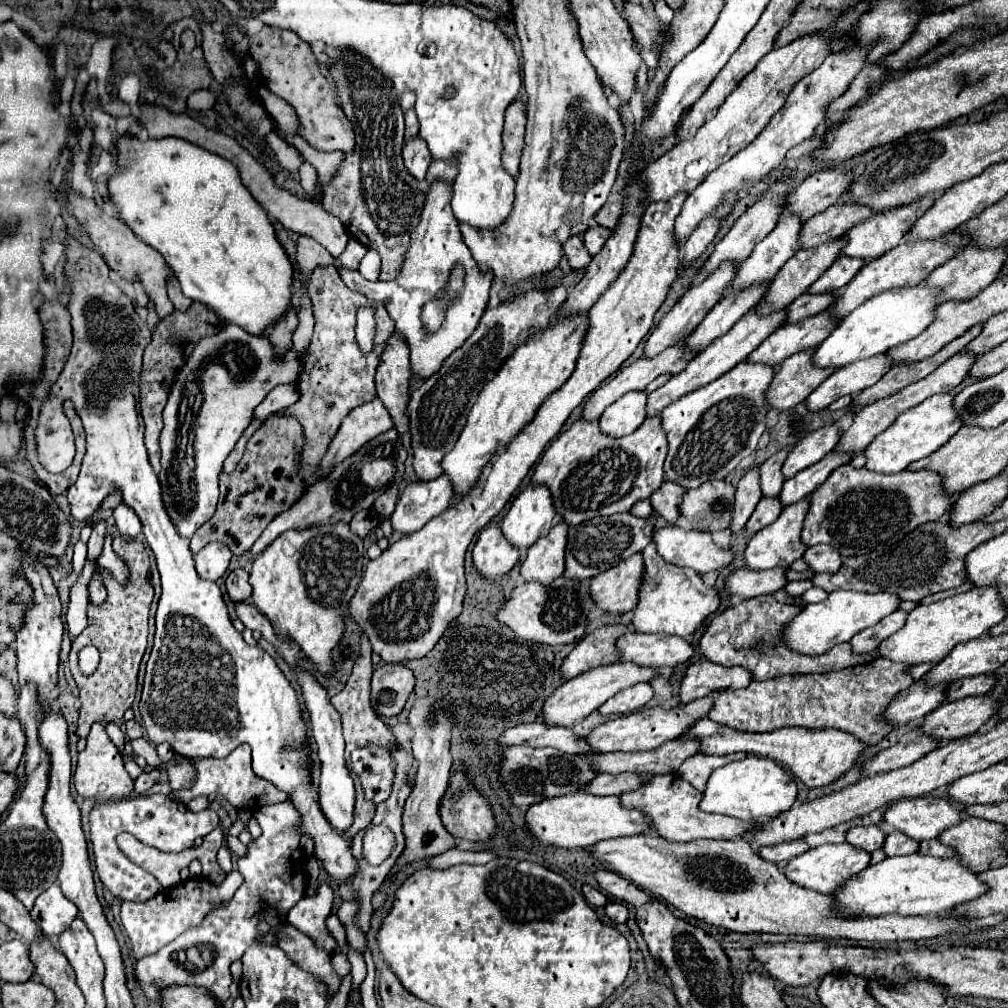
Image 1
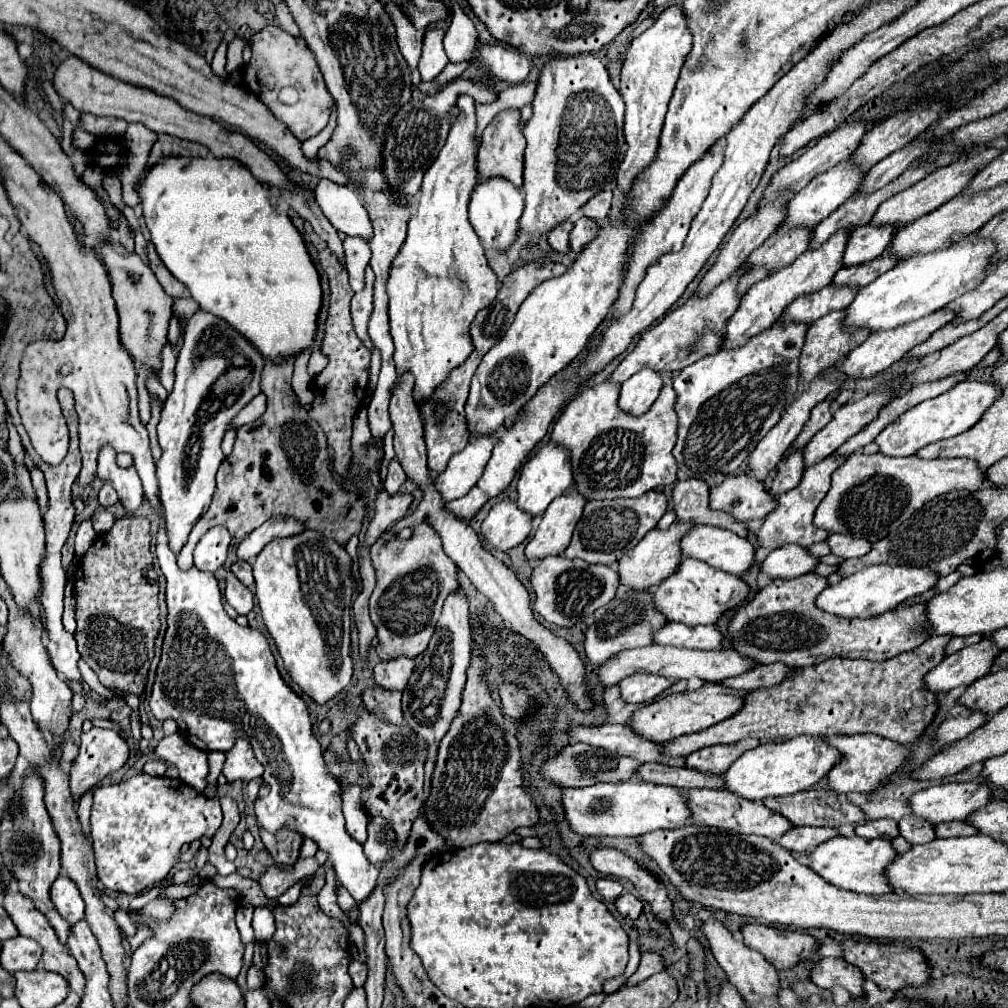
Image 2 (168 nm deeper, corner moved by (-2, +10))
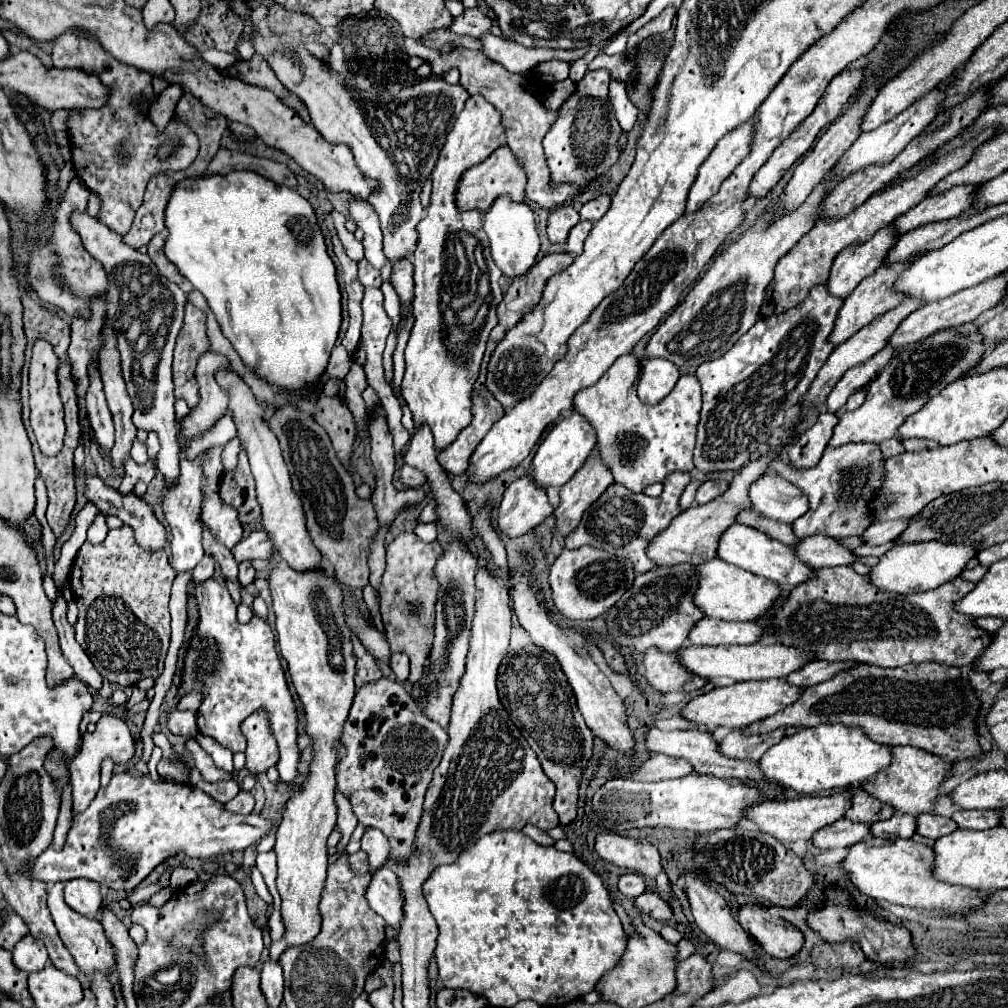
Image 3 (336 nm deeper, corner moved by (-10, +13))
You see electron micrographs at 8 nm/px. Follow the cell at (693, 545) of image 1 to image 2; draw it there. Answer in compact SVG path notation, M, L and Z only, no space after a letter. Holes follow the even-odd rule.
M695 525L681 541L685 557L695 557L725 573L743 575L753 567L753 545L727 529Z

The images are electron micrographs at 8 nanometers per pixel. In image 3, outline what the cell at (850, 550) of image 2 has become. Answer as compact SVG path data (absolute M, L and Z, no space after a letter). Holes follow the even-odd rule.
M909 520L905 522L885 522L885 524L871 524L865 532L863 532L863 542L869 546L879 546L879 544L887 544L891 540L895 540L897 534L901 534L905 530L905 526L909 524Z

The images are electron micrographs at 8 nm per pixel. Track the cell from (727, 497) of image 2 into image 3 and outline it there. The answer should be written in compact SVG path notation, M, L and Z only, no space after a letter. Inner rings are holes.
M765 474L749 488L751 508L767 518L791 524L807 512L807 500L799 488L777 474Z

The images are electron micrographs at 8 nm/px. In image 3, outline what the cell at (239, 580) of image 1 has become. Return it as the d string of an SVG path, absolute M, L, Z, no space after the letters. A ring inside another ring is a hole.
M241 562L239 564L239 582L241 586L249 586L255 578L255 568L251 562Z

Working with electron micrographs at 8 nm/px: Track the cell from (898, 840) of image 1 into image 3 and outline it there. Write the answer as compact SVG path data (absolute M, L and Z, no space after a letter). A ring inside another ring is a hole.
M921 814L917 816L917 834L927 836L927 838L941 838L945 834L951 834L957 830L957 824L951 818L937 816L937 814Z

